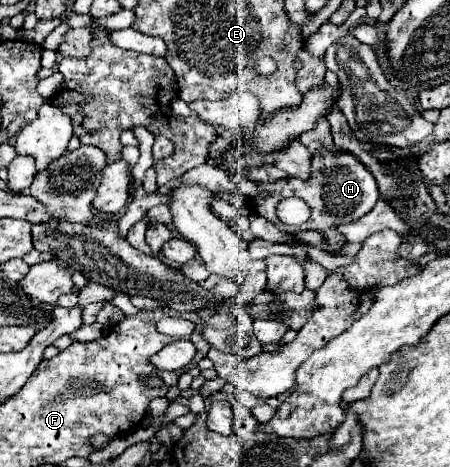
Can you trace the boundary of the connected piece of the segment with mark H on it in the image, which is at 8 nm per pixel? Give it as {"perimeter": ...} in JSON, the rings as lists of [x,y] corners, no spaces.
{"perimeter":[[[322,151],[322,155],[316,155],[312,161],[312,177],[308,181],[302,179],[284,179],[284,181],[274,181],[274,183],[266,183],[260,185],[262,189],[270,191],[272,195],[268,199],[254,199],[254,211],[262,217],[266,217],[268,221],[280,225],[280,219],[276,217],[276,205],[282,199],[288,197],[298,197],[302,201],[306,201],[312,209],[312,215],[308,219],[308,223],[300,225],[300,231],[318,231],[322,233],[322,237],[326,239],[326,247],[324,251],[332,253],[332,255],[342,255],[342,247],[346,245],[346,241],[342,239],[338,225],[342,223],[352,223],[354,219],[360,219],[360,215],[366,215],[368,211],[374,209],[376,201],[380,199],[376,181],[372,179],[372,173],[368,169],[362,167],[362,163],[348,153],[342,151]]]}

